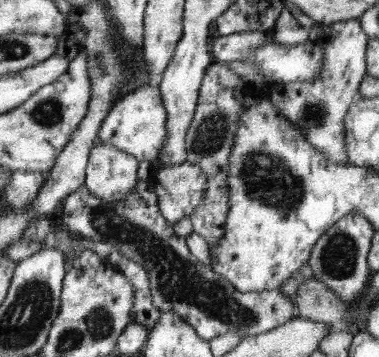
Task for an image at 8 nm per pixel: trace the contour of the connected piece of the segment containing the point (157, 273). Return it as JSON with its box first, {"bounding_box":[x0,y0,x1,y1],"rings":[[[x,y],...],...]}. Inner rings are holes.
{"bounding_box":[62,179,299,340],"rings":[[[151,179],[140,180],[125,200],[104,202],[93,197],[84,184],[64,200],[62,222],[79,238],[117,246],[125,256],[140,262],[148,272],[154,305],[162,312],[176,312],[192,324],[205,340],[234,332],[250,337],[273,330],[299,316],[298,305],[286,292],[239,292],[230,280],[207,267],[191,254],[185,237],[178,236],[159,206],[159,196]]]}

